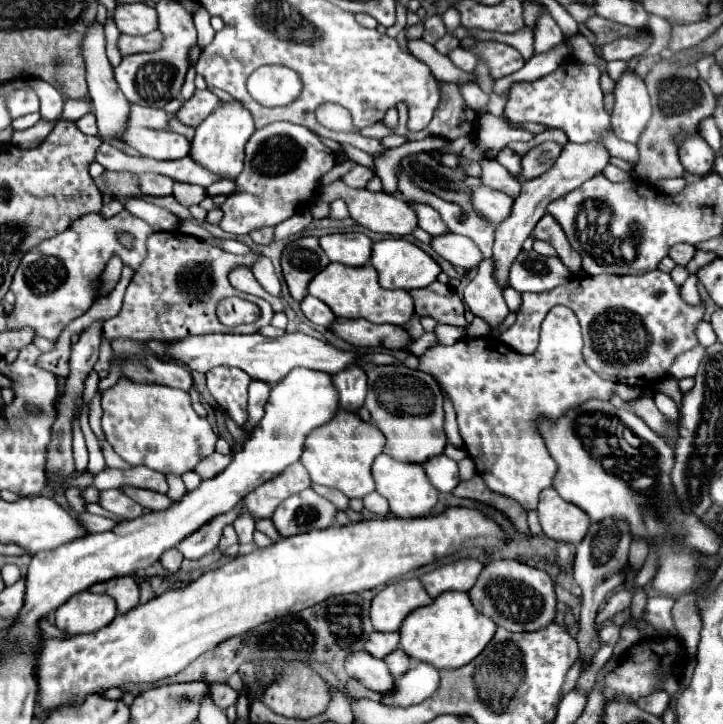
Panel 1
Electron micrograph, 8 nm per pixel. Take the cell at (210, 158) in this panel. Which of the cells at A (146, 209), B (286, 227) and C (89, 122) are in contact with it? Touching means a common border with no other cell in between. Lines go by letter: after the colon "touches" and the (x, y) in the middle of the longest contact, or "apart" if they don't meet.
A: apart
B: apart
C: apart

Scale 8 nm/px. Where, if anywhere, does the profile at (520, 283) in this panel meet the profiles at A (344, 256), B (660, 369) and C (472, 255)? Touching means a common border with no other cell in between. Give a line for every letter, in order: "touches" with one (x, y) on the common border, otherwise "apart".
A: apart
B: touches (549, 290)
C: apart

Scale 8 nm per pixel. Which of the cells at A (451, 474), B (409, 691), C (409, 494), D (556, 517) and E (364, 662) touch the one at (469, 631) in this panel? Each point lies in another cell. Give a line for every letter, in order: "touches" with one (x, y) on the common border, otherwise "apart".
A: apart
B: touches (426, 661)
C: apart
D: apart
E: apart

